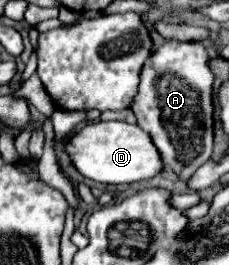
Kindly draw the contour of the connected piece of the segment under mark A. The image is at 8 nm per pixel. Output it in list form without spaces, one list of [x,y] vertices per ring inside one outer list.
[[[167,40],[145,62],[139,92],[131,106],[137,124],[151,136],[163,156],[163,164],[183,182],[187,182],[195,170],[211,158],[213,150],[213,74],[207,60],[209,56],[199,42]]]

